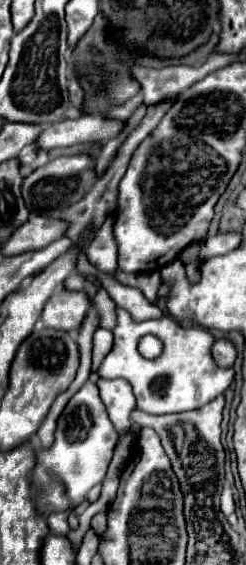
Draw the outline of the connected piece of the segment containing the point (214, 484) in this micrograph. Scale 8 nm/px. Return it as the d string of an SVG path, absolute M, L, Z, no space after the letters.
M219 396L203 408L181 412L181 414L163 414L153 416L135 408L131 412L131 422L139 426L151 426L163 442L163 448L171 460L173 472L179 480L183 492L183 512L217 512L219 496L225 482L225 452L221 446L221 410L225 398Z

